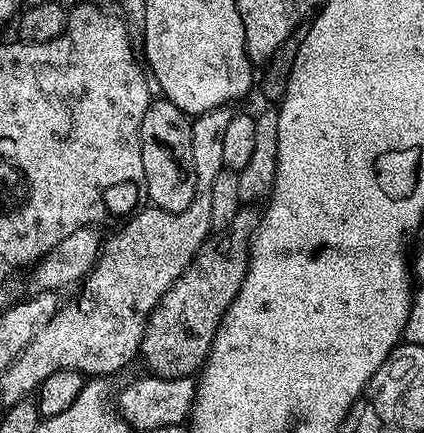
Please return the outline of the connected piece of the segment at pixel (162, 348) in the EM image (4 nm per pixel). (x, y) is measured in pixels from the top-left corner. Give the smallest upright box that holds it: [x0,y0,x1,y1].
[140,205,259,379]

